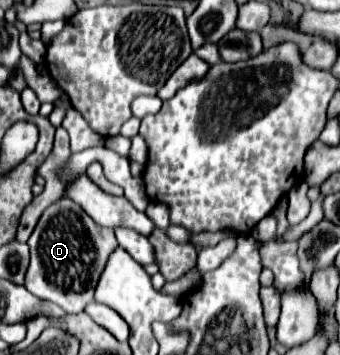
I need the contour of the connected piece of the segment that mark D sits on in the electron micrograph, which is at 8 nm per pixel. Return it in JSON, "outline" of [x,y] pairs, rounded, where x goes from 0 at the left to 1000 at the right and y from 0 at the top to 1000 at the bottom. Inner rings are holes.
{"outline":[[[182,552],[153,569],[118,608],[88,676],[88,749],[71,806],[118,845],[171,856],[200,885],[229,885],[276,845],[288,777],[318,738],[318,715],[347,693],[335,648],[288,637],[271,614],[206,558]]]}

